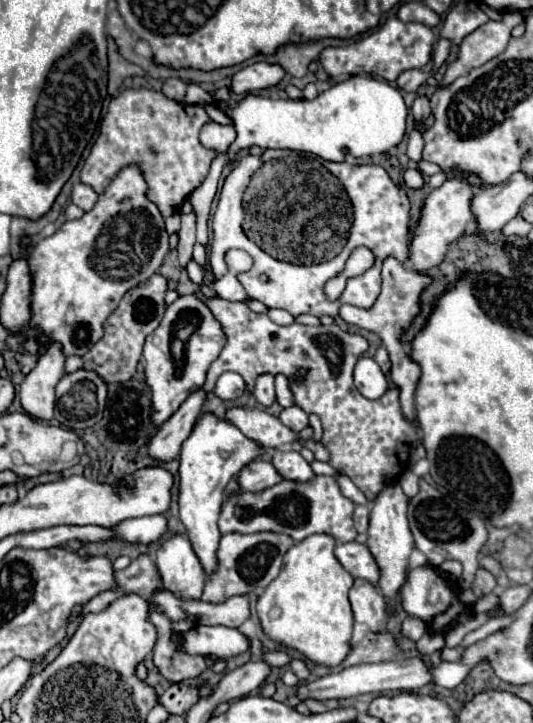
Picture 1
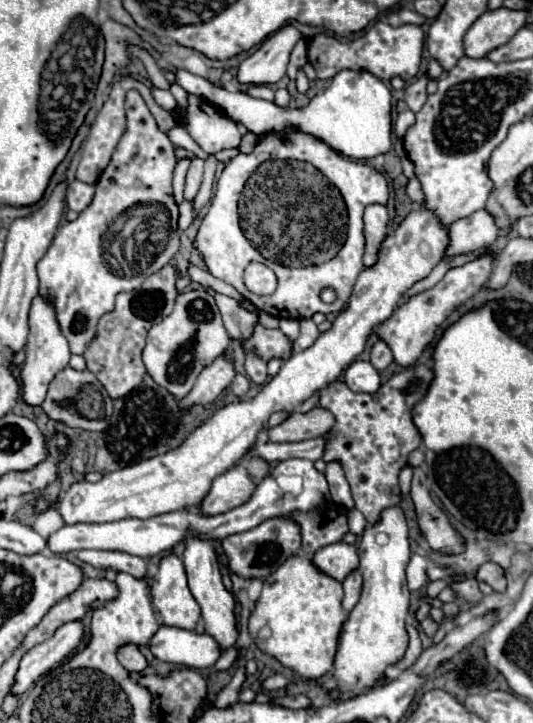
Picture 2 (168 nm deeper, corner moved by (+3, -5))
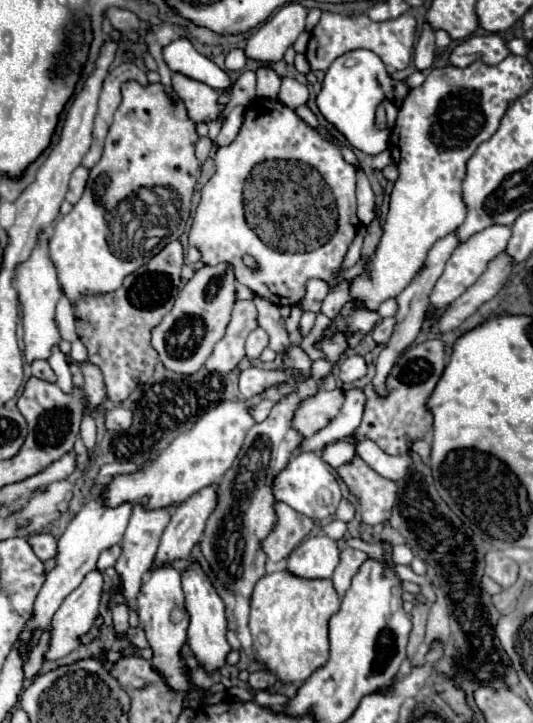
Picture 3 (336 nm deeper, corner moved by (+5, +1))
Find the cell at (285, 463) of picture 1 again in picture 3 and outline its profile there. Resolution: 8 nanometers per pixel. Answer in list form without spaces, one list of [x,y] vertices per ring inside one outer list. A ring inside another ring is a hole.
[[[296,454],[290,458],[288,466],[284,470],[278,472],[278,476],[274,478],[272,484],[272,494],[276,502],[284,502],[290,508],[298,510],[300,514],[312,518],[312,520],[322,520],[328,516],[334,516],[342,494],[340,494],[340,486],[334,478],[334,474],[330,472],[330,468],[322,462],[322,458],[318,454]]]

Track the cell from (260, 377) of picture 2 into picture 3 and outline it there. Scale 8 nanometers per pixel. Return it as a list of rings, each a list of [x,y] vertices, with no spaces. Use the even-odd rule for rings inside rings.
[[[256,328],[248,338],[246,338],[246,356],[250,360],[258,360],[262,350],[268,346],[270,342],[270,336],[264,328]]]

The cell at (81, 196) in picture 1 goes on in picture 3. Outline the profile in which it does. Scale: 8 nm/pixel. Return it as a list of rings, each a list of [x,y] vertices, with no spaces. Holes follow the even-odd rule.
[[[78,166],[78,168],[72,172],[70,188],[68,188],[68,194],[66,194],[66,200],[68,200],[70,204],[76,204],[76,202],[80,200],[80,196],[84,194],[86,182],[88,182],[88,168]]]

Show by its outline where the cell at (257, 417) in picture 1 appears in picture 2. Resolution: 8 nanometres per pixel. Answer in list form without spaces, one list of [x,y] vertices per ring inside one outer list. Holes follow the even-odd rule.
[[[322,406],[310,412],[292,412],[282,424],[268,430],[270,442],[300,442],[324,436],[334,426],[334,414]]]

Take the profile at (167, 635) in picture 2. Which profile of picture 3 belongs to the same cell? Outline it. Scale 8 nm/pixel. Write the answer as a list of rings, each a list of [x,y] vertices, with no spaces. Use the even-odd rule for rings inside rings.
[[[138,626],[138,628],[130,628],[130,630],[128,630],[128,640],[130,640],[132,644],[136,644],[138,648],[150,648],[142,626]]]

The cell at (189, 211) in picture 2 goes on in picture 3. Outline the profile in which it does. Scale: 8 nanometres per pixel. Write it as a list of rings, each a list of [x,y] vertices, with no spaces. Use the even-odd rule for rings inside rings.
[[[200,138],[200,142],[196,144],[196,158],[200,164],[206,162],[208,154],[210,154],[210,148],[212,148],[212,142],[208,138]]]

